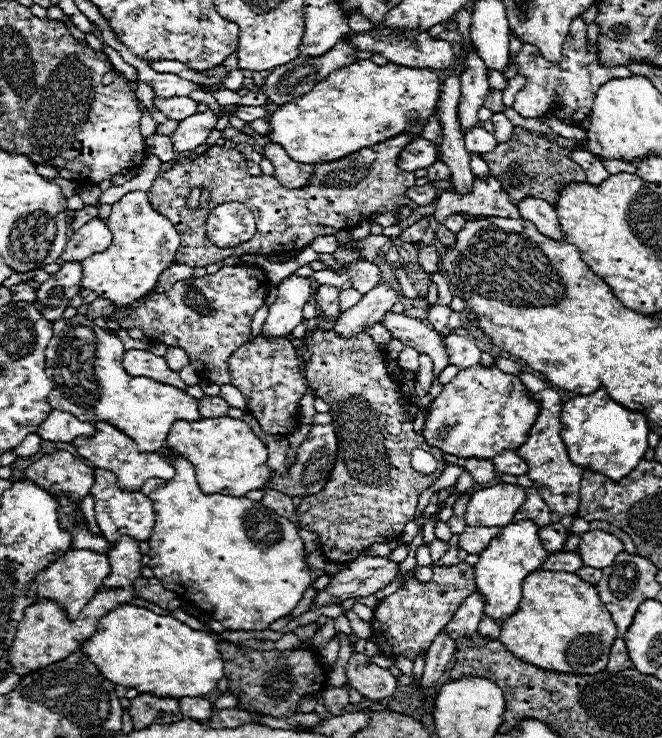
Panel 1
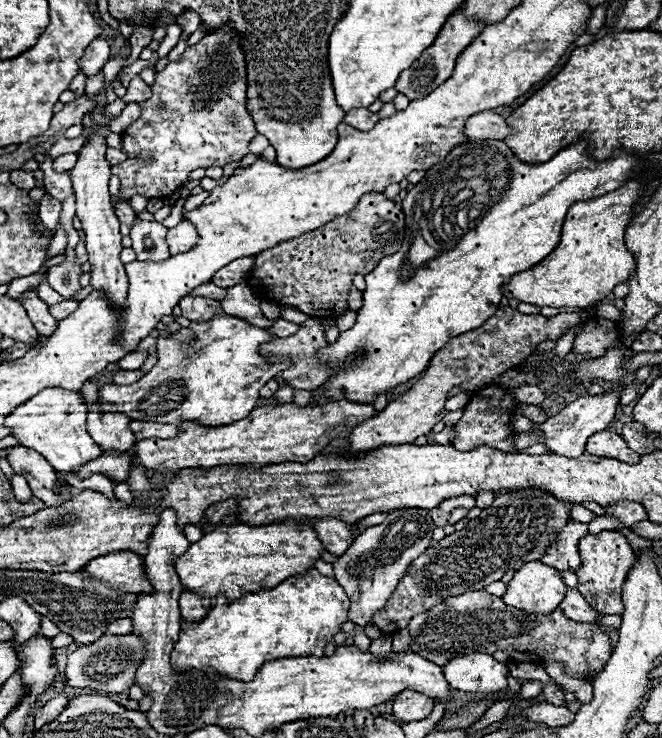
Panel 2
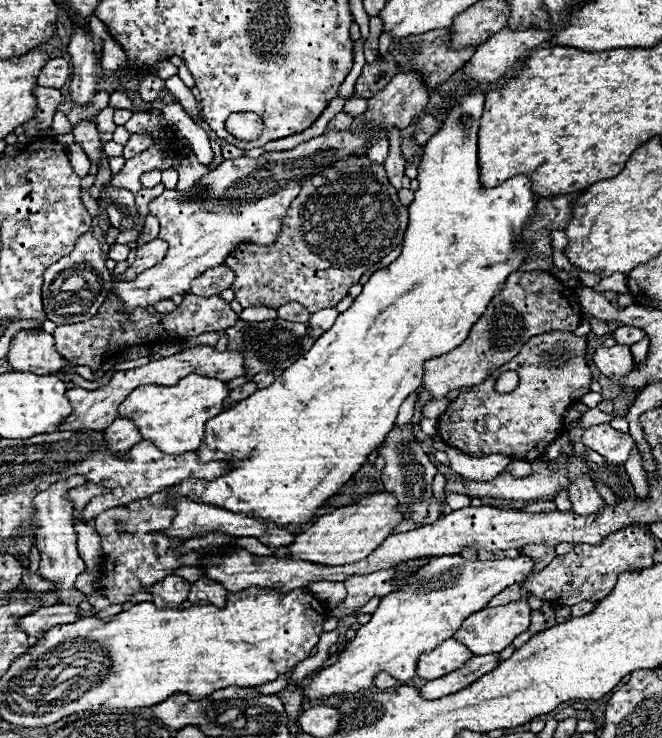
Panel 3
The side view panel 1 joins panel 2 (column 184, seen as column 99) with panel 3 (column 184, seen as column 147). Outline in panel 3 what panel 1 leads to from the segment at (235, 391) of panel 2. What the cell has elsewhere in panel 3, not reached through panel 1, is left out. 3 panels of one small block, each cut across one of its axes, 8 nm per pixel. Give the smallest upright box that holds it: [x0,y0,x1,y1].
[120,374,228,454]

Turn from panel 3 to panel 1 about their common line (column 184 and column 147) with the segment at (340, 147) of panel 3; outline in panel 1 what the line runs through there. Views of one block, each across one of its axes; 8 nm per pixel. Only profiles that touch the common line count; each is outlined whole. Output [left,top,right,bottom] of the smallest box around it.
[80,190,180,306]

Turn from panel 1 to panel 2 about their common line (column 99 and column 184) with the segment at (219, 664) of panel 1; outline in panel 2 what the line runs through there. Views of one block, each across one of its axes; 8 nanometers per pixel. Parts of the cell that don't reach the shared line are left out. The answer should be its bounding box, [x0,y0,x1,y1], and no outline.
[172,568,350,682]

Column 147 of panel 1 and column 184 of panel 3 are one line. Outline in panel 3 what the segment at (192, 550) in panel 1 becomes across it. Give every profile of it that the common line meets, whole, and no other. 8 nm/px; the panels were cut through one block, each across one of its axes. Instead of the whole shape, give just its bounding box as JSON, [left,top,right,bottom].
[94,92,536,604]

